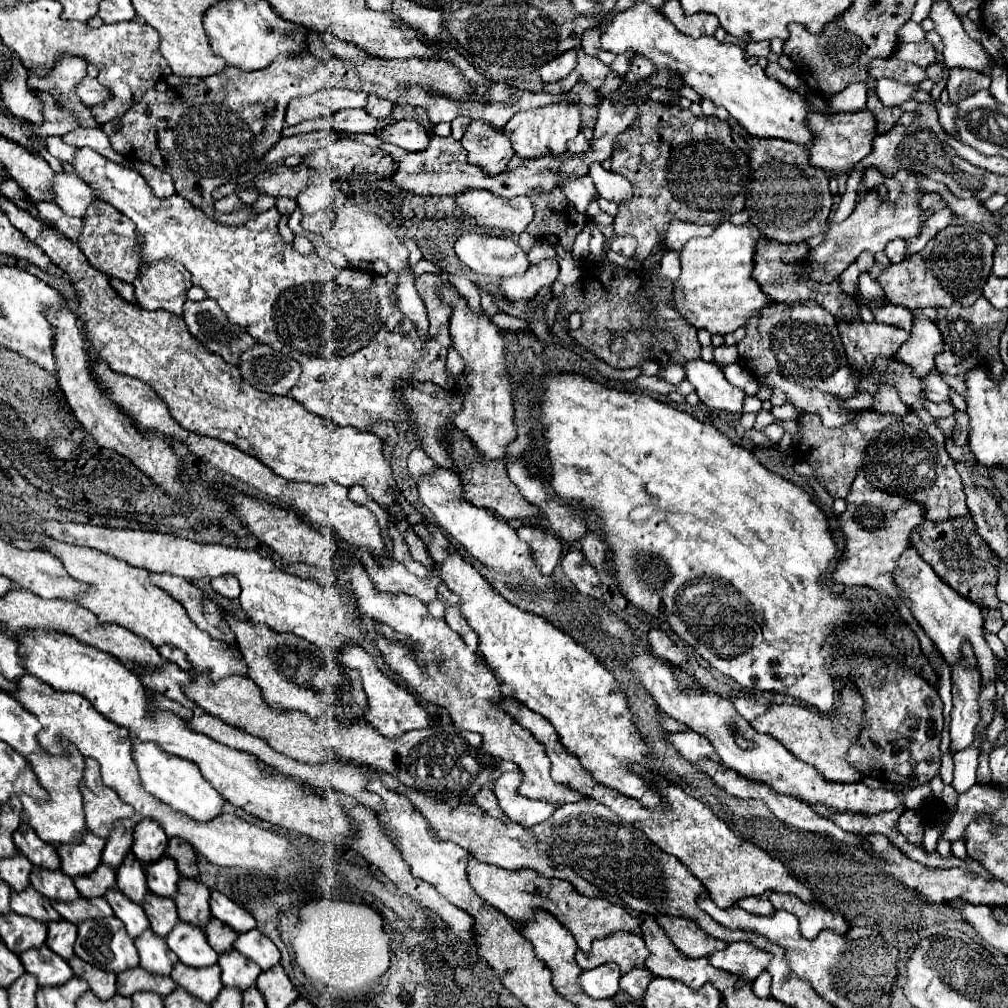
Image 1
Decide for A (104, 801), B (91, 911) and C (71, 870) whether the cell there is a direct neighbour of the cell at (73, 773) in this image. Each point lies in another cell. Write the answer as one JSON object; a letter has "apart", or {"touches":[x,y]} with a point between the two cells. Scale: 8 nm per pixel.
{"A":{"touches":[82,795]},"B":"apart","C":{"touches":[74,843]}}

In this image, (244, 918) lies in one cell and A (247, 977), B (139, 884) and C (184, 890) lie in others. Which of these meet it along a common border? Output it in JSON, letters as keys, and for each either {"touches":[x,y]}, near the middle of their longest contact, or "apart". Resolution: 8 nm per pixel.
{"A":"apart","B":"apart","C":{"touches":[209,905]}}

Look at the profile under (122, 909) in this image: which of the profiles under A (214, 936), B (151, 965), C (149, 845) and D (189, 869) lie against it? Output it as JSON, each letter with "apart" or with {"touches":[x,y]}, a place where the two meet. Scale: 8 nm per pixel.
{"A":"apart","B":{"touches":[141,933]},"C":"apart","D":"apart"}

